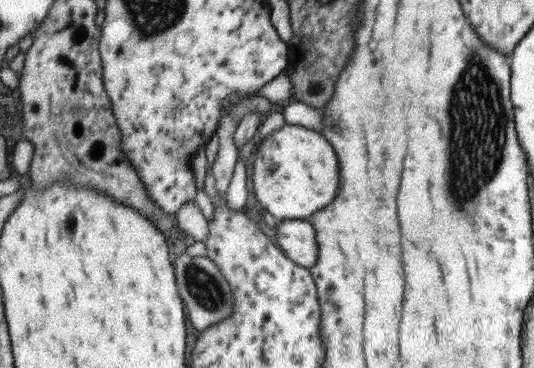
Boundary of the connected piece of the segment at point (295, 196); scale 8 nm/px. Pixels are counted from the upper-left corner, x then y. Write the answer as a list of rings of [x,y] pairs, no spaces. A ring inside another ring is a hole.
[[[283,124],[264,139],[256,139],[258,144],[255,159],[251,163],[251,187],[255,199],[261,207],[276,220],[300,219],[309,221],[310,215],[325,207],[338,190],[338,161],[329,142],[315,131],[302,125]]]

